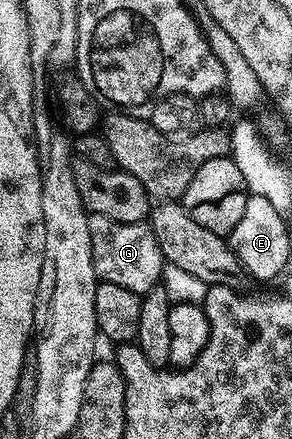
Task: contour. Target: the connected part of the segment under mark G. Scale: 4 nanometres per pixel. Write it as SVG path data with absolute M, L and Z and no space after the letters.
M89 214L88 224L97 280L122 285L122 289L130 289L141 297L161 282L166 262L155 233L147 222L119 223L110 217Z

